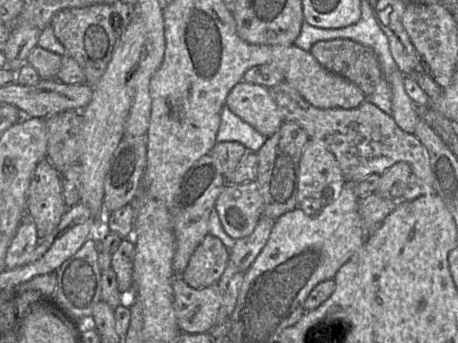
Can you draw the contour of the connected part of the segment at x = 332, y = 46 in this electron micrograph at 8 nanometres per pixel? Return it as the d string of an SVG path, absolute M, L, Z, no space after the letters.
M351 39L318 41L309 52L326 70L355 84L365 97L370 96L384 78L374 51Z

